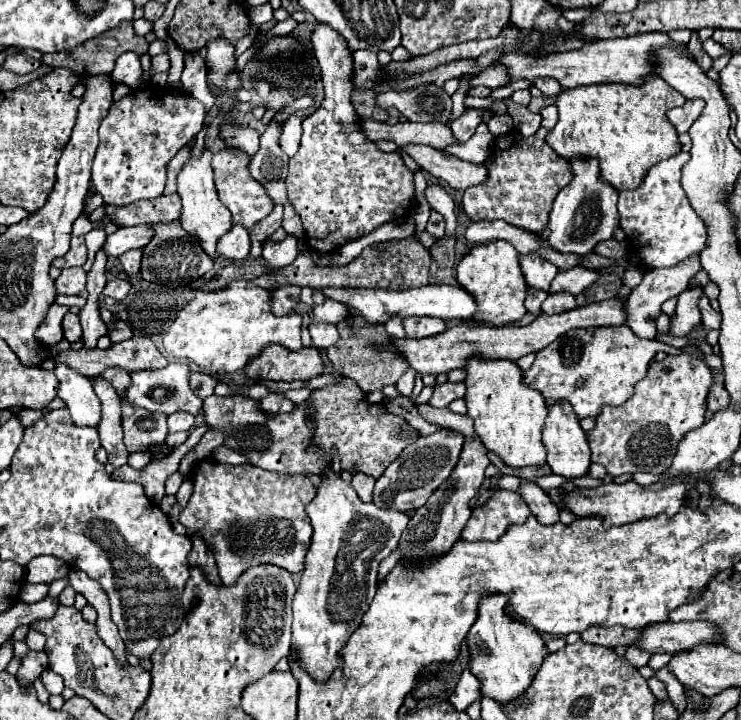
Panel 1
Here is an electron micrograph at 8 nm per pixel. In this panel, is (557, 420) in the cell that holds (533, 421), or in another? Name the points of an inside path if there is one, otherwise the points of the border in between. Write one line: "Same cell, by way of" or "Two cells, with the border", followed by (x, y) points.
Two cells, with the border (547, 462), (547, 451), (545, 450), (544, 444), (542, 443), (542, 431), (544, 428), (546, 417), (549, 413), (548, 406)

